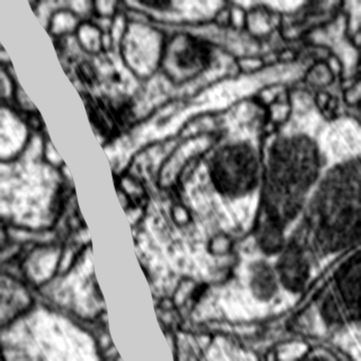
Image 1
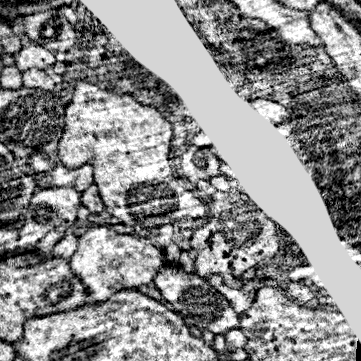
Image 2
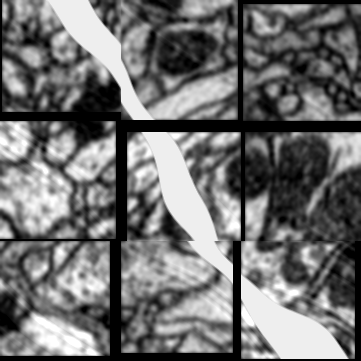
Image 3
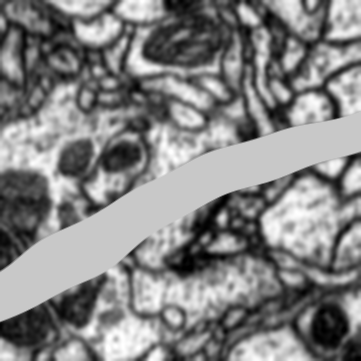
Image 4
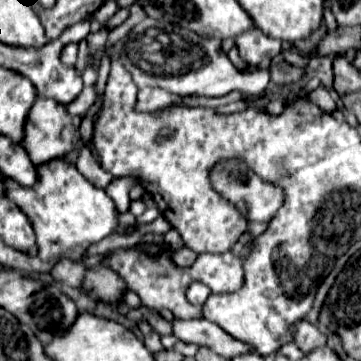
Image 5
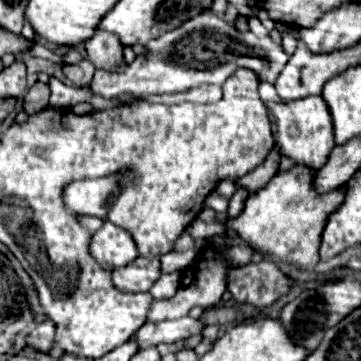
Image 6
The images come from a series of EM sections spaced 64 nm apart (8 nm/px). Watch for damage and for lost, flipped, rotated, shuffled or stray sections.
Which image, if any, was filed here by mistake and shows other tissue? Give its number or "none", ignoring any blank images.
2

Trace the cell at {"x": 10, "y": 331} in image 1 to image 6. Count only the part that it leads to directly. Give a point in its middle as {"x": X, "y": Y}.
{"x": 253, "y": 360}

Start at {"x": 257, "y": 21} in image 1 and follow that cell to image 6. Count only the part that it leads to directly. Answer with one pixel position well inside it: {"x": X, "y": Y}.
{"x": 104, "y": 51}

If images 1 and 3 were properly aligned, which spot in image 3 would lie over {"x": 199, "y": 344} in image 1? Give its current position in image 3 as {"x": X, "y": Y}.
{"x": 167, "y": 347}

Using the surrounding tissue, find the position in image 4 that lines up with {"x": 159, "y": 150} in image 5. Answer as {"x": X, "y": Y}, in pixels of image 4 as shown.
{"x": 191, "y": 126}

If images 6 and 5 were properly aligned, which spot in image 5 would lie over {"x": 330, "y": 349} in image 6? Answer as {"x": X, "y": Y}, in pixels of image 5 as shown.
{"x": 30, "y": 349}

